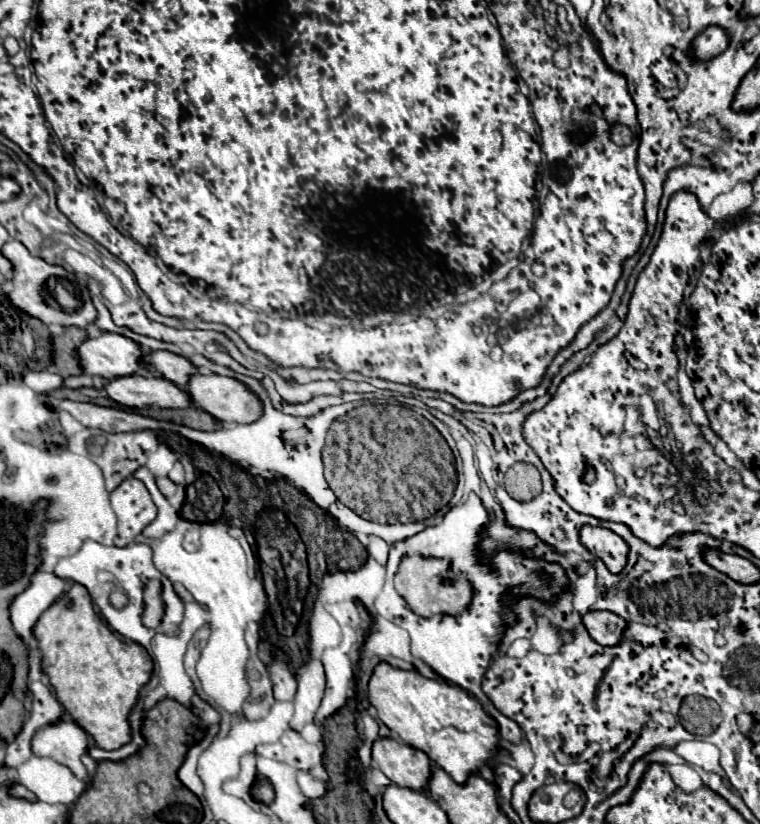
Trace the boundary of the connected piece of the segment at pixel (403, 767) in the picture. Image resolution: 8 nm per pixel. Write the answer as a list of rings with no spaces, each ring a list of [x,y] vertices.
[[[379,738],[373,744],[373,760],[391,782],[417,792],[423,792],[427,788],[433,774],[427,754],[407,744],[399,744],[393,738]]]

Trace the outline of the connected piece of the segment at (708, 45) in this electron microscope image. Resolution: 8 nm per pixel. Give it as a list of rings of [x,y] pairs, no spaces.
[[[713,24],[713,26],[707,26],[695,38],[691,52],[695,52],[695,56],[699,56],[699,60],[709,60],[709,58],[725,52],[727,46],[729,46],[729,32],[717,24]]]

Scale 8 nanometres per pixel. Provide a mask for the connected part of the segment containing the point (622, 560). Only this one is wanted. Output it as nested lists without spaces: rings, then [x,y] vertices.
[[[587,526],[587,528],[583,528],[583,532],[581,532],[581,542],[583,542],[597,558],[601,558],[613,574],[619,574],[619,572],[627,566],[629,546],[627,546],[627,542],[625,542],[621,536],[617,536],[615,532],[605,530],[605,528]]]

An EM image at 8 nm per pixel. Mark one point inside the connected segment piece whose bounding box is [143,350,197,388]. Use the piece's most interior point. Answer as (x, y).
(178, 369)

